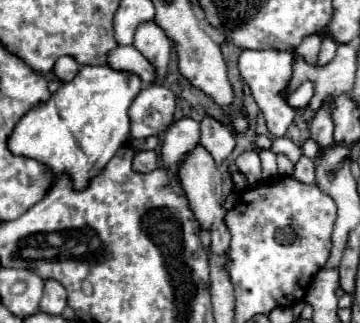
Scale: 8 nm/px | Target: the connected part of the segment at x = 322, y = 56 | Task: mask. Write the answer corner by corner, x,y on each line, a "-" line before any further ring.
324,39
322,41
322,49
320,49
320,53
318,53
318,59
316,59
316,65
326,65
326,63
330,63
332,59
334,59
334,55
336,55
336,43
334,41
328,41
328,39

